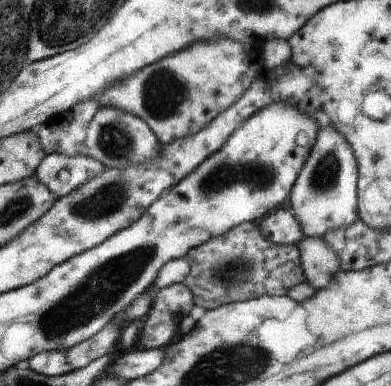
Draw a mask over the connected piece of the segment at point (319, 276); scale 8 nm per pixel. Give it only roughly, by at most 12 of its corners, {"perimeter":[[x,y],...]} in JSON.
{"perimeter":[[322,237],[296,245],[304,282],[326,288],[340,268],[336,250]]}

